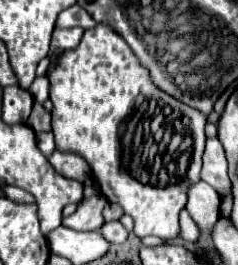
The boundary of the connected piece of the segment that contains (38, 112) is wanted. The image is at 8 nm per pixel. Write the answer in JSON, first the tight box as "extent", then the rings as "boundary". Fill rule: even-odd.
{"extent":[27,102,51,134],"boundary":[[[35,102],[33,104],[33,112],[31,112],[29,120],[27,120],[27,126],[33,128],[35,134],[49,132],[51,130],[51,114],[39,102]]]}

